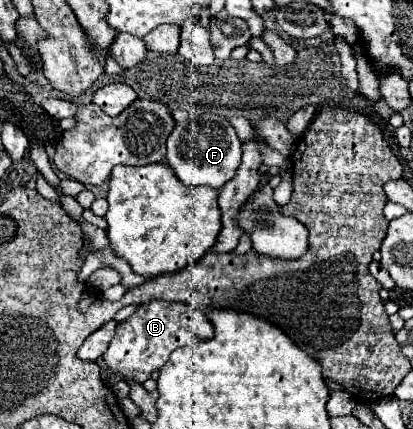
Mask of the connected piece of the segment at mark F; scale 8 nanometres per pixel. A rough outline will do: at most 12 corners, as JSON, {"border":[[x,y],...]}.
{"border":[[191,113],[167,137],[187,187],[221,189],[241,163],[229,117]]}

